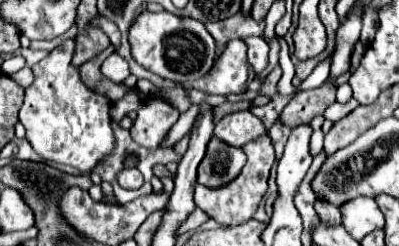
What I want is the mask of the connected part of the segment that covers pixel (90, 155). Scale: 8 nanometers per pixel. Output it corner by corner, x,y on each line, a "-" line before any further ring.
74,38
64,40
46,58
42,58
36,66
32,66
36,80
32,82
30,88
26,88
26,98
20,108
20,122
26,128
28,142
44,160
68,164
72,168
78,168
82,174
90,174
106,156
112,154
112,150
116,146
116,136
114,136
114,128
112,128
112,120
110,120
112,102
106,96
90,90
82,82
80,68
74,68
74,64
72,64
74,48
76,48

